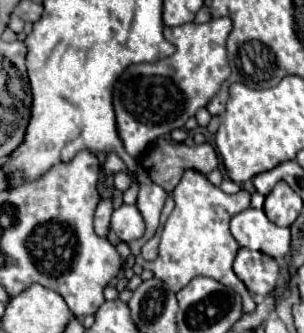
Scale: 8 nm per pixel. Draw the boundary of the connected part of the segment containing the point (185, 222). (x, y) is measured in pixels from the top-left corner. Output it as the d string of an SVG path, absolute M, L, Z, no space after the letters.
M187 170L181 178L181 182L173 190L175 198L175 208L169 214L163 232L161 232L161 246L159 246L159 256L153 262L145 262L141 258L141 248L139 240L133 240L131 252L137 258L137 264L143 268L153 270L153 274L167 282L175 292L181 290L181 286L187 286L189 280L195 276L209 276L219 280L221 284L229 286L231 290L239 292L243 296L243 312L253 312L255 302L251 300L245 284L235 276L231 264L235 260L235 254L239 250L239 244L229 232L229 220L249 208L249 192L241 190L237 194L225 194L219 186L213 186L201 172L197 170Z

